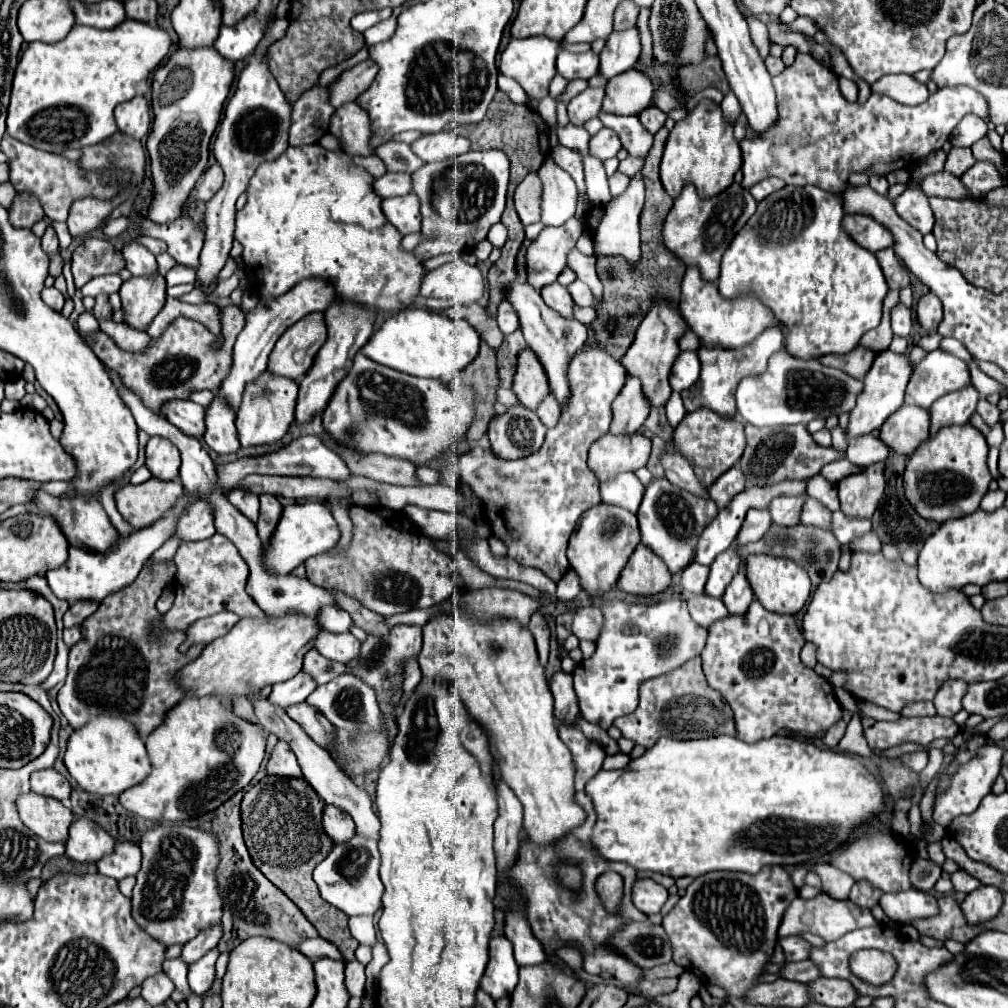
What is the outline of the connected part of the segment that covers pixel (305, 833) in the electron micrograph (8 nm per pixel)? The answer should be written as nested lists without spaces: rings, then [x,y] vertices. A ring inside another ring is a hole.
[[[266,776],[242,798],[244,842],[256,868],[302,910],[322,938],[338,946],[344,962],[352,962],[358,942],[348,930],[348,916],[324,902],[318,894],[316,882],[312,880],[312,870],[318,862],[322,862],[322,858],[326,858],[332,846],[332,840],[320,822],[322,808],[322,798],[318,798],[318,794],[306,786],[306,780]]]

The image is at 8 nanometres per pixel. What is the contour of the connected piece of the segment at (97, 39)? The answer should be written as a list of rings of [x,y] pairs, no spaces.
[[[124,20],[106,32],[76,24],[60,42],[28,44],[14,74],[6,120],[8,134],[54,154],[110,138],[118,132],[112,110],[136,96],[138,82],[148,78],[168,48],[170,36],[162,28],[134,20]]]

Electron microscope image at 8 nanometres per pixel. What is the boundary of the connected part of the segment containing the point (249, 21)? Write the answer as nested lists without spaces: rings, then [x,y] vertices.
[[[256,12],[244,16],[238,24],[234,26],[222,26],[220,36],[214,42],[214,48],[228,60],[238,62],[246,56],[250,56],[256,48],[256,44],[264,36],[268,18],[260,16]]]

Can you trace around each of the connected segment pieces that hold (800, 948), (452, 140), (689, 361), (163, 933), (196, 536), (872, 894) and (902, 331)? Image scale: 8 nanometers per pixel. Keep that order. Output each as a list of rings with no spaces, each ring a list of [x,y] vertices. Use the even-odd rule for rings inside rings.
[[[790,936],[790,938],[780,938],[778,944],[784,950],[786,962],[800,962],[806,960],[810,954],[810,944],[806,940],[802,940],[800,936]]]
[[[442,130],[438,134],[420,136],[412,144],[412,150],[424,162],[438,162],[438,160],[448,160],[466,154],[470,150],[470,140],[452,130]]]
[[[682,352],[674,366],[672,366],[672,374],[670,374],[670,386],[672,390],[680,392],[690,388],[700,376],[700,360],[696,352]]]
[[[158,824],[148,830],[140,842],[142,848],[142,870],[136,876],[136,886],[132,894],[132,918],[134,922],[150,934],[154,940],[174,946],[186,944],[196,938],[202,930],[220,924],[222,916],[222,900],[216,890],[216,866],[218,866],[218,844],[212,834],[196,828],[188,828],[184,824]]]
[[[190,502],[178,518],[172,536],[180,542],[198,542],[210,538],[214,532],[214,520],[210,518],[210,510],[206,510],[206,502]]]
[[[862,880],[862,882],[856,882],[852,886],[852,892],[850,892],[850,900],[852,902],[858,902],[858,906],[864,906],[864,908],[872,908],[874,904],[878,904],[878,898],[880,898],[882,890],[874,888],[870,882]]]
[[[904,304],[894,306],[894,310],[892,310],[892,332],[896,336],[908,338],[910,328],[912,328],[912,312]]]

